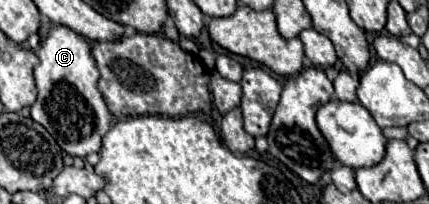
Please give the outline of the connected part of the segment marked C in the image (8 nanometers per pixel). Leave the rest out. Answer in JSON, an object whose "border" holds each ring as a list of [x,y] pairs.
{"border":[[[53,26],[49,36],[39,46],[39,64],[35,66],[37,100],[31,106],[31,118],[39,122],[57,144],[71,156],[85,158],[91,152],[99,152],[101,138],[111,128],[111,112],[97,90],[99,70],[91,56],[89,42],[67,26]]]}

